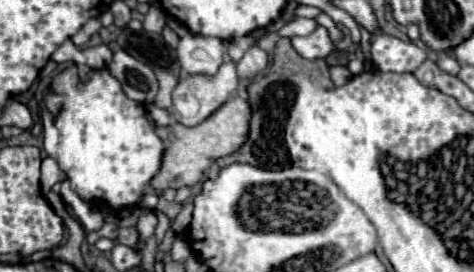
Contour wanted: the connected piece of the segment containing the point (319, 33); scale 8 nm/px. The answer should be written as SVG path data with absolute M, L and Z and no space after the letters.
M316 27L316 31L312 31L306 37L292 37L292 47L306 59L326 57L334 49L328 29L324 27Z

